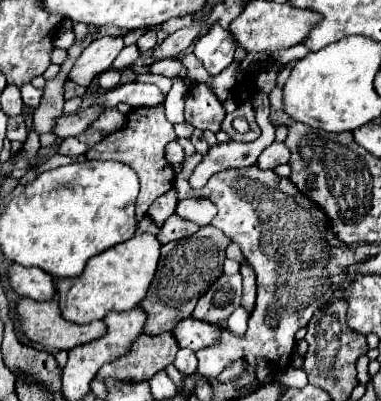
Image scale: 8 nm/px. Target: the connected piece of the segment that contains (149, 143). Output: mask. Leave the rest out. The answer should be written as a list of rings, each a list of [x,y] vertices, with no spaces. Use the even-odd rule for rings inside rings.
[[[161,105],[137,107],[137,109],[131,109],[125,117],[127,117],[127,125],[119,131],[113,131],[107,137],[103,137],[95,147],[91,147],[91,151],[85,153],[85,157],[87,159],[125,161],[129,167],[133,167],[133,171],[137,173],[137,177],[141,181],[141,193],[137,197],[137,209],[135,209],[135,219],[139,223],[143,219],[145,211],[149,209],[149,205],[157,197],[161,197],[161,195],[165,195],[167,191],[173,189],[175,171],[171,167],[171,173],[165,173],[165,167],[169,165],[167,159],[165,159],[165,147],[167,147],[167,143],[175,141],[177,135],[173,131],[173,125],[167,121],[165,109]]]

